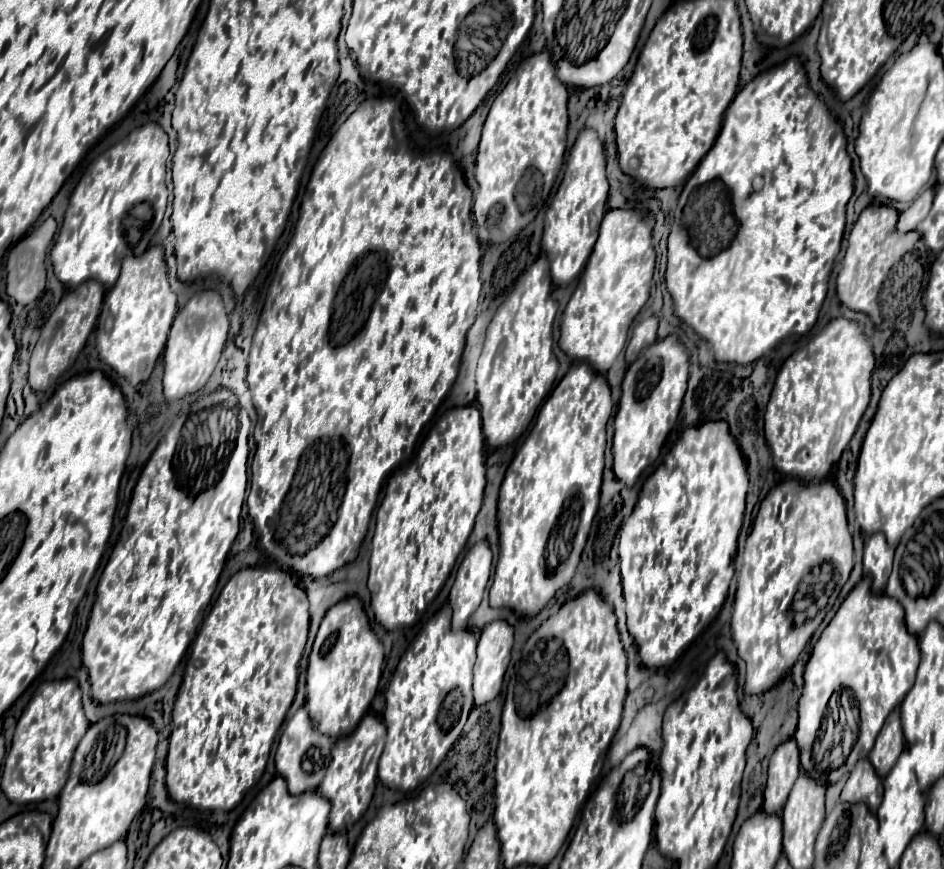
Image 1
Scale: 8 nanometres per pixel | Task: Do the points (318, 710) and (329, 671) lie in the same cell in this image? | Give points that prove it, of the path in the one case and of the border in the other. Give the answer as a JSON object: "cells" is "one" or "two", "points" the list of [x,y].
{"cells":"one","points":[[318,691]]}

